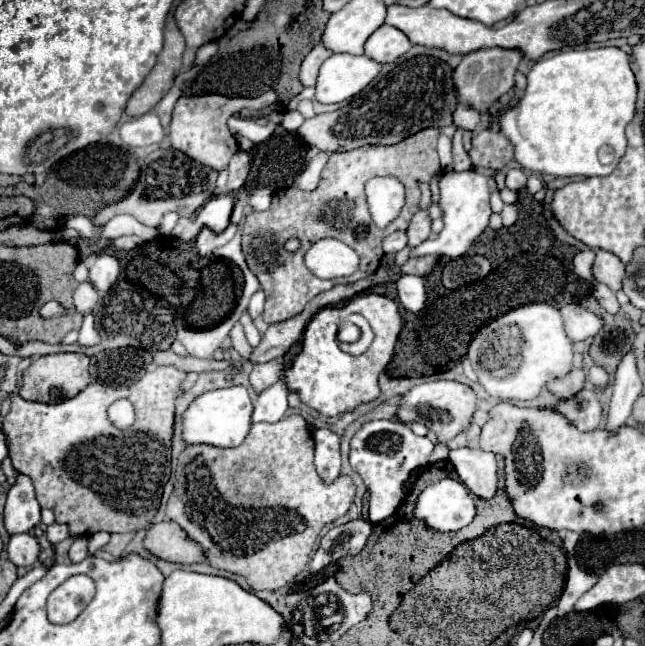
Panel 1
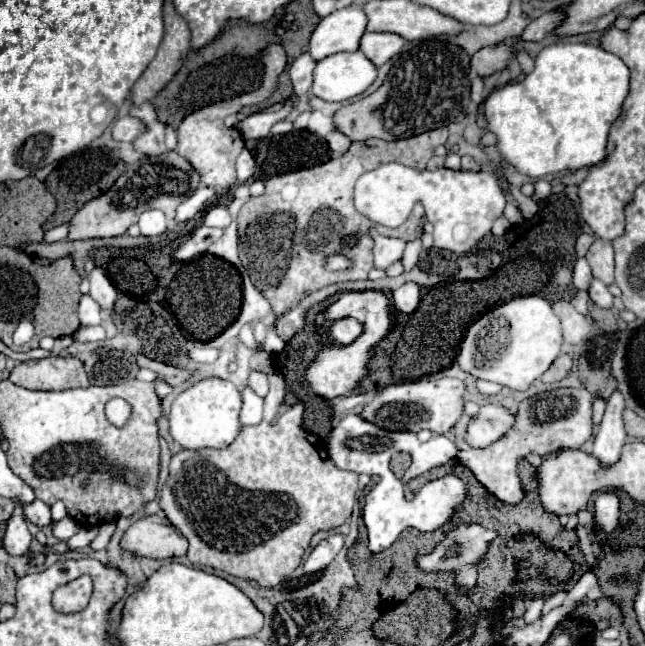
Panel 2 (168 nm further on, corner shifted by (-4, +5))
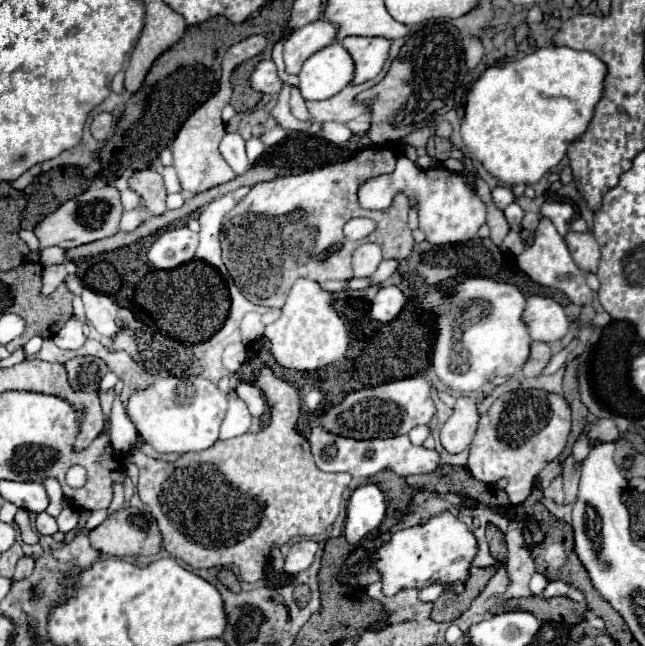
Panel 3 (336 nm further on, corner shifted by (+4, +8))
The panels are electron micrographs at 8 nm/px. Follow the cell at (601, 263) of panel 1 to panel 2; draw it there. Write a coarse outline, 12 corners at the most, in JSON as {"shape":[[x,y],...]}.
{"shape":[[596,239],[590,255],[592,275],[614,283],[614,247]]}

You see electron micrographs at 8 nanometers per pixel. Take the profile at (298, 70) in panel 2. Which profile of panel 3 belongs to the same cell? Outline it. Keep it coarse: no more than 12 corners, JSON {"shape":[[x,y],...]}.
{"shape":[[262,60],[248,78],[252,90],[278,94],[282,80],[272,60]]}

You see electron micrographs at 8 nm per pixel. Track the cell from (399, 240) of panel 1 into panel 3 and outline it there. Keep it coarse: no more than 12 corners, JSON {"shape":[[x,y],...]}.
{"shape":[[378,244],[354,250],[354,278],[368,278],[382,262]]}

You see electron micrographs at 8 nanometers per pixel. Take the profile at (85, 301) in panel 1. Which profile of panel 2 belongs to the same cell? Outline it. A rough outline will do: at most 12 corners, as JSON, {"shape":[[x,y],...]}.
{"shape":[[90,295],[80,297],[82,325],[100,323],[100,305]]}

